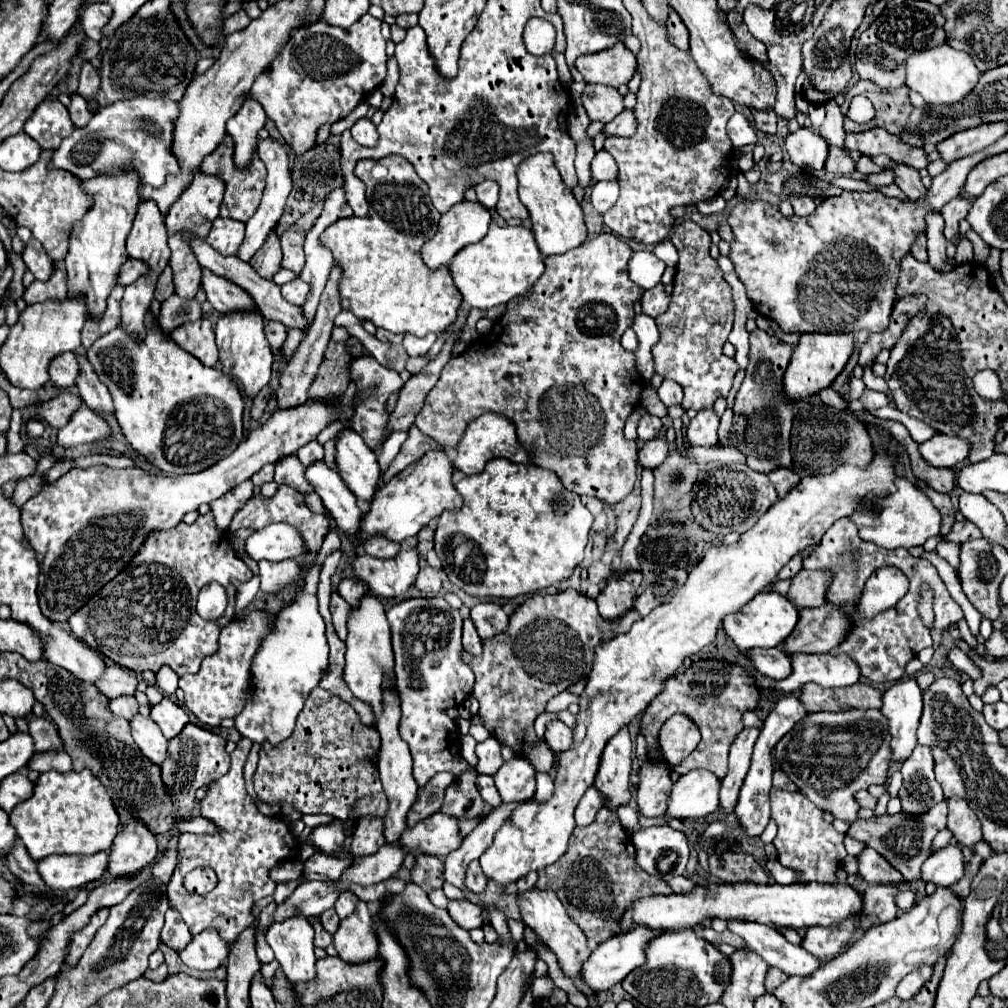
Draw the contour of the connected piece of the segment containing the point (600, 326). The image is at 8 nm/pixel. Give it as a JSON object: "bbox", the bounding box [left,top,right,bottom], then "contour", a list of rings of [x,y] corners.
{"bbox":[415,233,645,503],"contour":[[[601,233],[593,239],[587,239],[581,247],[577,249],[571,249],[563,255],[555,255],[555,257],[545,257],[545,273],[543,277],[535,283],[535,289],[531,291],[529,297],[517,297],[515,301],[511,301],[505,309],[505,313],[501,315],[501,319],[497,321],[497,325],[493,325],[493,329],[483,337],[483,339],[477,339],[473,341],[465,353],[457,355],[457,357],[451,357],[447,361],[447,365],[443,367],[441,371],[441,377],[437,381],[437,385],[431,389],[431,393],[427,395],[425,399],[425,405],[423,409],[419,411],[417,419],[415,419],[415,425],[425,433],[429,435],[431,439],[435,439],[441,447],[445,449],[455,449],[465,427],[469,425],[469,421],[477,419],[479,413],[497,413],[497,415],[503,415],[507,417],[509,421],[515,423],[515,429],[517,429],[517,441],[523,449],[529,449],[529,459],[533,465],[539,465],[539,467],[545,467],[545,469],[551,469],[557,473],[557,477],[563,481],[563,485],[577,493],[577,495],[589,495],[589,497],[597,497],[605,503],[619,503],[623,501],[631,491],[633,491],[633,485],[635,485],[635,473],[637,473],[637,449],[639,449],[639,443],[637,441],[629,441],[625,439],[623,435],[623,427],[625,427],[625,421],[627,417],[631,415],[631,411],[639,405],[641,401],[641,391],[645,387],[645,379],[641,377],[641,373],[637,371],[635,363],[637,363],[637,357],[629,351],[625,351],[619,343],[621,335],[625,329],[629,329],[633,325],[633,319],[635,319],[635,309],[633,305],[641,301],[643,297],[643,289],[639,285],[635,285],[631,279],[629,279],[629,259],[633,255],[633,249],[621,239],[617,237],[615,233]]]}

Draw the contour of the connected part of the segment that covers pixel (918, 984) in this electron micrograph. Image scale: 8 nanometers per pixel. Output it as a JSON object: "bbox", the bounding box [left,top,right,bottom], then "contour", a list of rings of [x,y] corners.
{"bbox":[897,967,933,999],"contour":[[[919,967],[915,971],[911,971],[907,977],[903,977],[903,981],[897,987],[897,997],[899,999],[911,999],[915,997],[915,993],[919,993],[919,989],[931,979],[933,975],[933,967]]]}

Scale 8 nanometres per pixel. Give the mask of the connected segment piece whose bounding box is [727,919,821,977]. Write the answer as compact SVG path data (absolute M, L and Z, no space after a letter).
M727 919L727 929L743 937L747 945L757 951L771 967L781 969L789 977L807 977L809 973L815 973L815 969L819 969L821 965L821 961L809 955L801 945L791 945L775 927L755 921Z

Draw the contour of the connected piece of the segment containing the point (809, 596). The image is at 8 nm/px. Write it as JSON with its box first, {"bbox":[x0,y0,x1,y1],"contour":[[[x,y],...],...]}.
{"bbox":[787,569,835,607],"contour":[[[801,569],[793,581],[791,581],[791,589],[787,593],[787,597],[799,607],[819,607],[825,603],[827,597],[827,589],[831,585],[831,577],[835,573],[831,573],[831,569],[823,569],[823,571],[809,571],[809,569]]]}

